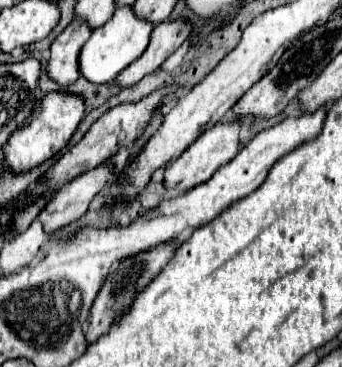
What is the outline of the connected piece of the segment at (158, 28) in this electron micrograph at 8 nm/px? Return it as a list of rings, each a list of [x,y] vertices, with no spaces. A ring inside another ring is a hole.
[[[174,18],[156,24],[146,52],[138,60],[134,60],[120,76],[116,76],[116,84],[132,86],[140,82],[146,74],[158,70],[162,62],[180,48],[180,44],[190,36],[190,32],[192,32],[192,24],[188,18]]]

